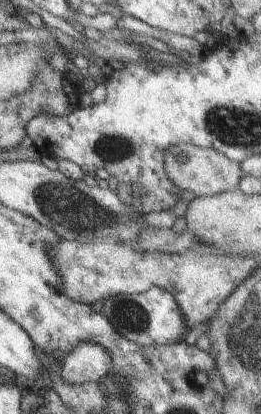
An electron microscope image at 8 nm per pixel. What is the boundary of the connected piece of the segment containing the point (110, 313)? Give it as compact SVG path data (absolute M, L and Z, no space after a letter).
M157 286L144 290L122 291L113 295L101 303L99 312L105 315L105 319L108 319L109 325L117 331L119 336L142 346L168 346L184 340L189 331L189 327L185 327L185 319L173 295Z

